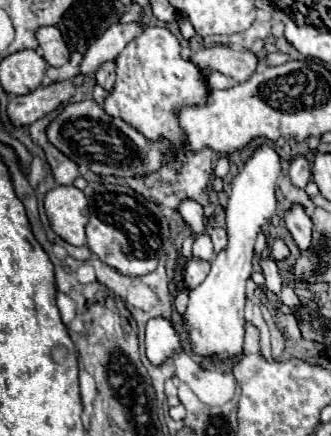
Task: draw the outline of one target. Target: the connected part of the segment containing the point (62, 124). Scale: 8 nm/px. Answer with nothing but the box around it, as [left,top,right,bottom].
[47,100,169,178]

